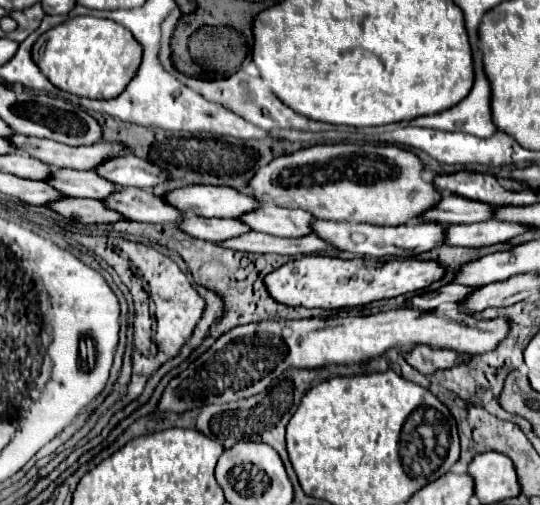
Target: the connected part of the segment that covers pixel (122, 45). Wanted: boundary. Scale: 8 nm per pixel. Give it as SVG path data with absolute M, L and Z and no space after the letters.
M94 16L66 18L62 24L44 32L32 46L32 60L50 82L64 92L84 96L84 98L116 98L136 74L140 58L142 58L142 48L140 44L136 44L132 34L124 26L112 20L94 18Z

